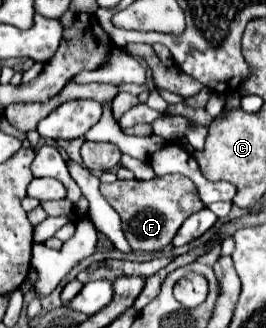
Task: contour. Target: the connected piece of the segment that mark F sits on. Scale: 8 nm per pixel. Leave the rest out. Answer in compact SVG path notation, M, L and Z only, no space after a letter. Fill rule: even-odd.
M182 174L156 176L148 182L144 180L116 180L112 184L100 184L102 196L108 204L120 214L122 230L134 252L158 252L166 248L178 232L178 224L182 224L194 212L200 212L204 204L200 204L200 196L196 194L196 186L190 178Z

